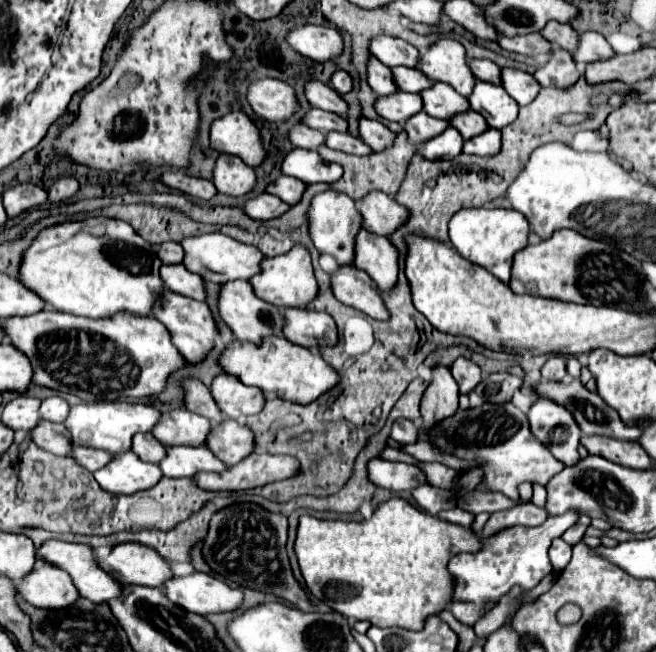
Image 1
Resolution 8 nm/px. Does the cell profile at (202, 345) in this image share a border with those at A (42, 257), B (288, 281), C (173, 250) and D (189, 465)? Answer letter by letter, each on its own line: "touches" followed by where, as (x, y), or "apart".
A: touches (156, 300)
B: apart
C: apart
D: apart

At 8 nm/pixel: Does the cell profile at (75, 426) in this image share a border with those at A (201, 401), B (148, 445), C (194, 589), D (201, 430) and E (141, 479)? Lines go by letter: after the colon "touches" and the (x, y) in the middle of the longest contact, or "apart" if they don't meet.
A: apart
B: touches (135, 434)
C: apart
D: touches (156, 423)
E: touches (122, 451)

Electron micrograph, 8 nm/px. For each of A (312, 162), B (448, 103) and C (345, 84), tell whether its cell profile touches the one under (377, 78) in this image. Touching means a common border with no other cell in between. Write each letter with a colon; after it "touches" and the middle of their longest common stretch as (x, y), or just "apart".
A: apart
B: apart
C: apart

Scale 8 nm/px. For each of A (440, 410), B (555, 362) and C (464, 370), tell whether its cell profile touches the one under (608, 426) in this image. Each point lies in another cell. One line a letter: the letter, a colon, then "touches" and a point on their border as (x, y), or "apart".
A: apart
B: touches (553, 380)
C: apart

